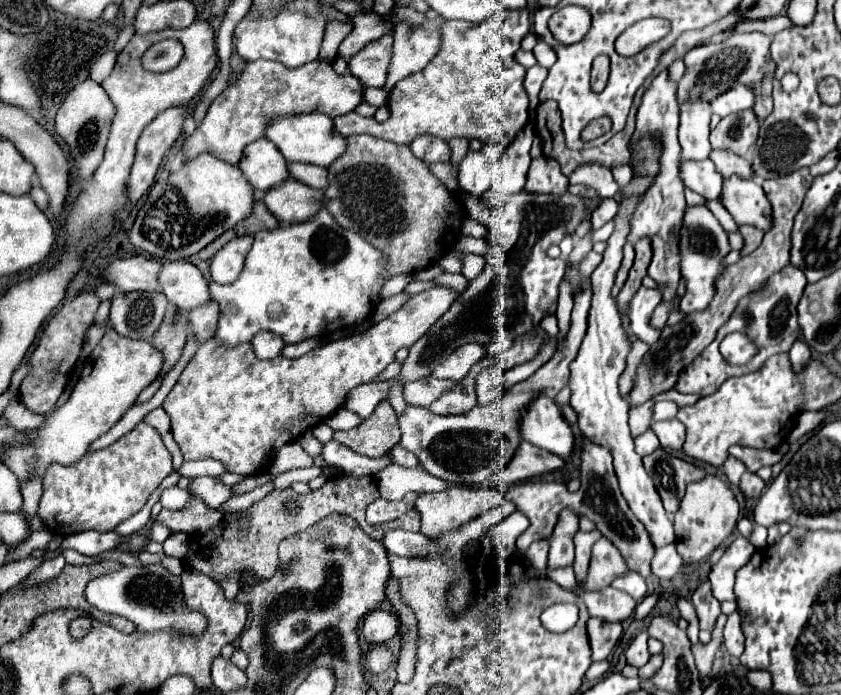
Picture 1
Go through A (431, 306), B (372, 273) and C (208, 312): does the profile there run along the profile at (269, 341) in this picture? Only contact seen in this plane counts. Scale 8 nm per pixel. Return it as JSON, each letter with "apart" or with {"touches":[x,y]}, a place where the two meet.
{"A":{"touches":[258,356]},"B":{"touches":[272,333]},"C":"apart"}

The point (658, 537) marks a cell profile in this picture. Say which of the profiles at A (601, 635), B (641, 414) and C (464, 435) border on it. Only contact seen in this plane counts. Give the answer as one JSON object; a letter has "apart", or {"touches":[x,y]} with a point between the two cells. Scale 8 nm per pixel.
{"A":"apart","B":{"touches":[628,425]},"C":{"touches":[585,331]}}

